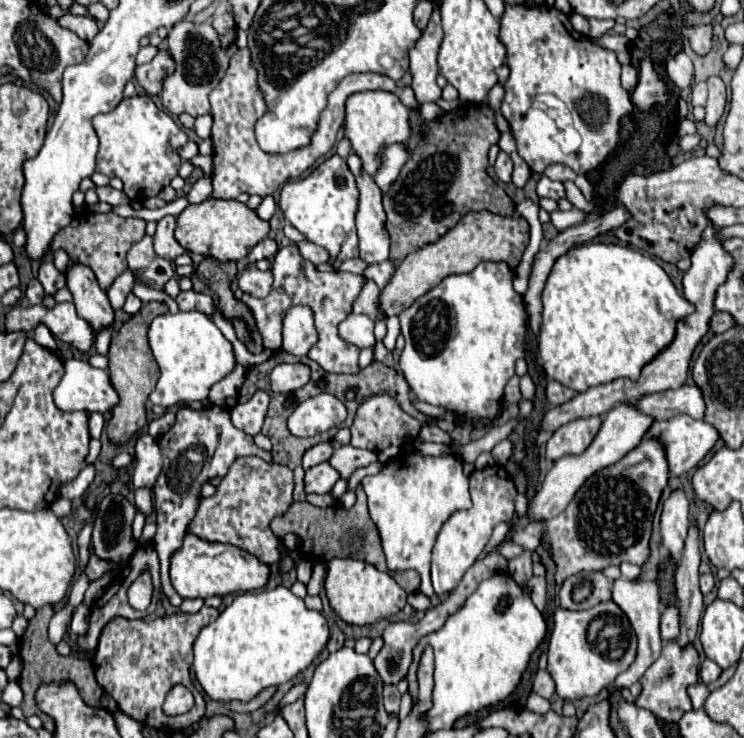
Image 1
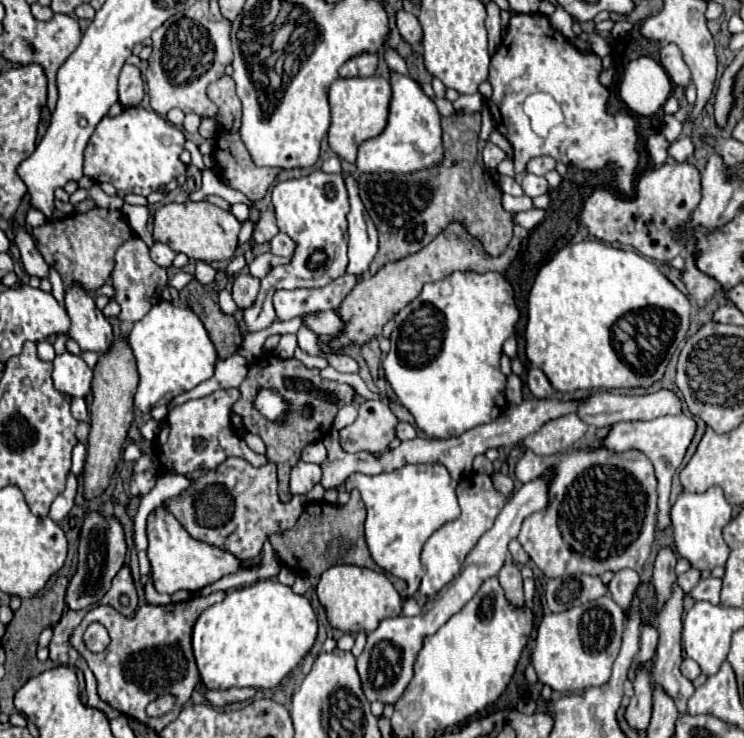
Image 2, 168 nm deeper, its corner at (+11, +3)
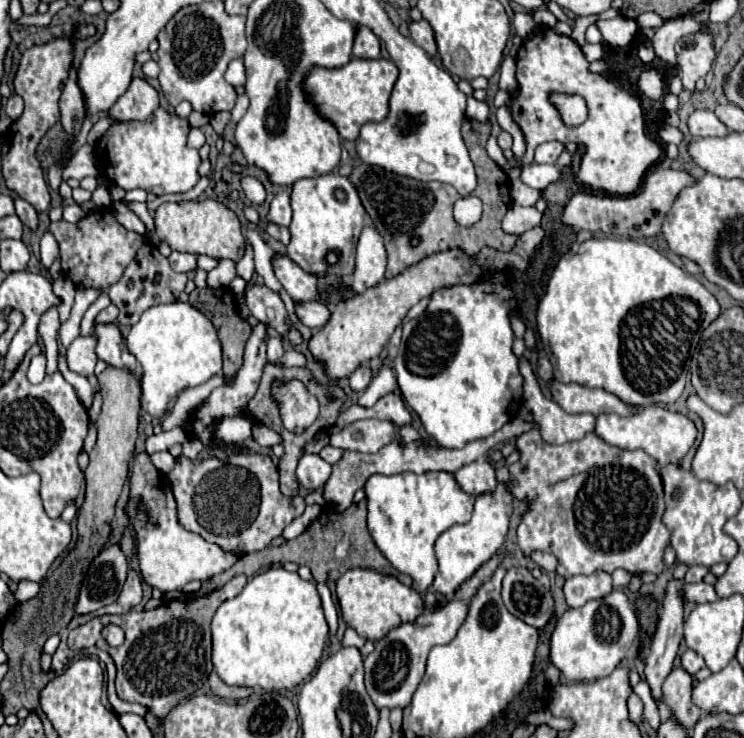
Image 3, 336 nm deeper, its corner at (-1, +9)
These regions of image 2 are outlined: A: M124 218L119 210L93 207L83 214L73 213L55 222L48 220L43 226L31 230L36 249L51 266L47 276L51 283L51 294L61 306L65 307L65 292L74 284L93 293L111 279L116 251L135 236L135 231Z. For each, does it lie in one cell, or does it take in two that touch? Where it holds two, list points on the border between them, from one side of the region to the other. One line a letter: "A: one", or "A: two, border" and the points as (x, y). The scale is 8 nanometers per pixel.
A: two, border (51, 267), (57, 272), (67, 290)

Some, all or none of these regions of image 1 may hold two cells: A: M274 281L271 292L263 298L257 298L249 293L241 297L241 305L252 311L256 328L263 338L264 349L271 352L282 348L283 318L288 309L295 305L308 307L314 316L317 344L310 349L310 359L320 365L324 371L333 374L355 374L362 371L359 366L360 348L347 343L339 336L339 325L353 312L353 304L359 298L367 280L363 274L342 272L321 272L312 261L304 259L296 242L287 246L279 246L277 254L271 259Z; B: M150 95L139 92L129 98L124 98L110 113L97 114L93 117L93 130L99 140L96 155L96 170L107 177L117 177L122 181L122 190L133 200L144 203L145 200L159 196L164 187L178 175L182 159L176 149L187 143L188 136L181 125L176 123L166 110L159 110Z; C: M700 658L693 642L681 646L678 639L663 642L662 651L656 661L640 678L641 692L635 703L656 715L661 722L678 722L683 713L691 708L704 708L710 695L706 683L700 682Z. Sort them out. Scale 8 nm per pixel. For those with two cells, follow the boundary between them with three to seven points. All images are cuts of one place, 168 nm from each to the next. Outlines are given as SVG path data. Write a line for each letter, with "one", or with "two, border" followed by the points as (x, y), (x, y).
A: one
B: one
C: two, border (699, 682), (692, 684), (687, 689), (692, 707)

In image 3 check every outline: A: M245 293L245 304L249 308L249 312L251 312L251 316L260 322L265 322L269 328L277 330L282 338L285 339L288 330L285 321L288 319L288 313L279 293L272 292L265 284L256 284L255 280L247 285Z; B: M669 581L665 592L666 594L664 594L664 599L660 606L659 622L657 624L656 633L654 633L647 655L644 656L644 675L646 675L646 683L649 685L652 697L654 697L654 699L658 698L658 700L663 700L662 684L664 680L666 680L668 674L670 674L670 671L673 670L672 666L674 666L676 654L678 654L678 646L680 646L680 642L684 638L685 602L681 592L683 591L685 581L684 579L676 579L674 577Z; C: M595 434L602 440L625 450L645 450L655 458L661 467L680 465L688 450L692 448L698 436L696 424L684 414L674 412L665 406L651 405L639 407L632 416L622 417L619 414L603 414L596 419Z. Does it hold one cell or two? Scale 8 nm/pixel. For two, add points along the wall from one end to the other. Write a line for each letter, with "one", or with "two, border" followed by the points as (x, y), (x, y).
A: one
B: one
C: one

